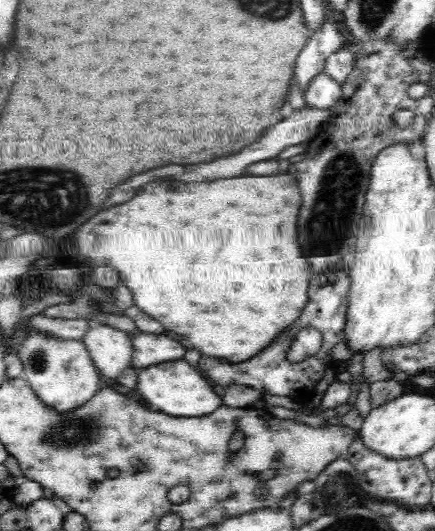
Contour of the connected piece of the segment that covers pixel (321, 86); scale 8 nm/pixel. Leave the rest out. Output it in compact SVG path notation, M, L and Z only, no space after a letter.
M323 70L307 86L304 92L305 106L331 110L341 95L341 85Z

